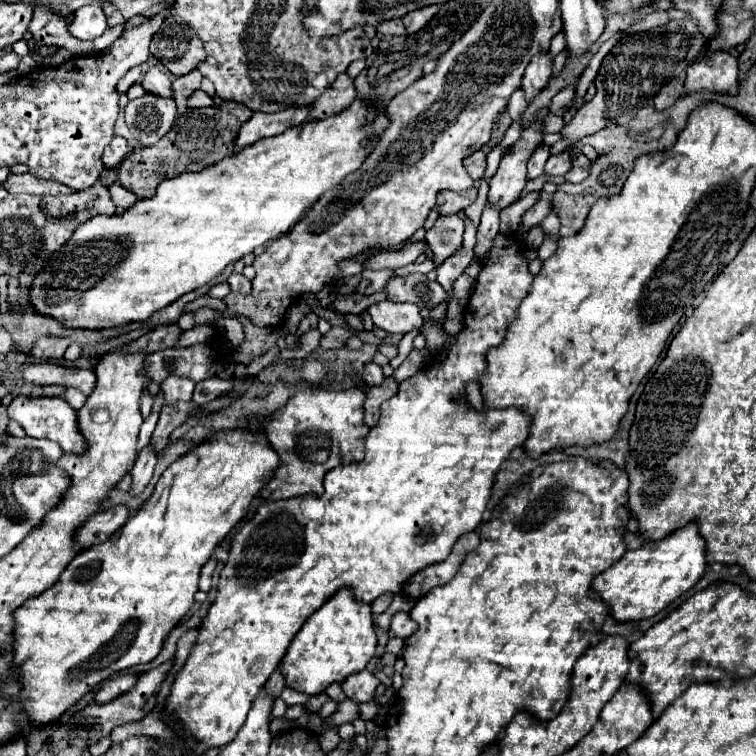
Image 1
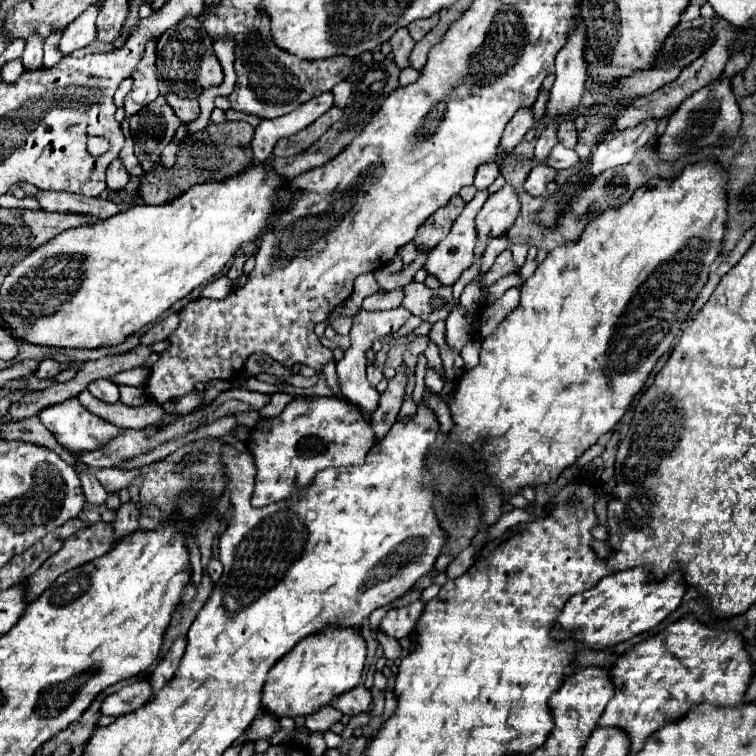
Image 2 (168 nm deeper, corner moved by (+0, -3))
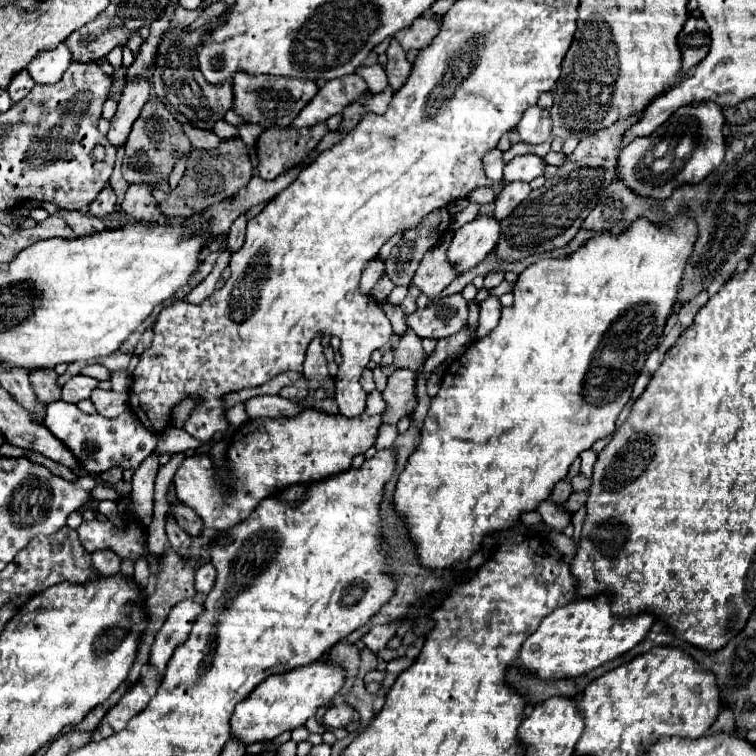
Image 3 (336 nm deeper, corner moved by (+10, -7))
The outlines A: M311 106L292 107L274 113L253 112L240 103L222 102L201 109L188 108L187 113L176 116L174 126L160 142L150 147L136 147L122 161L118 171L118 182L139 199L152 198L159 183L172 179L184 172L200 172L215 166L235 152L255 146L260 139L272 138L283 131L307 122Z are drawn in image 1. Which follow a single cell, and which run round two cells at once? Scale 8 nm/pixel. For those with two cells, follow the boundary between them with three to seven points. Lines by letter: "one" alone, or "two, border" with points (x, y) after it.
A: two, border (253, 112), (251, 117), (238, 131), (238, 136), (234, 142), (235, 151)

